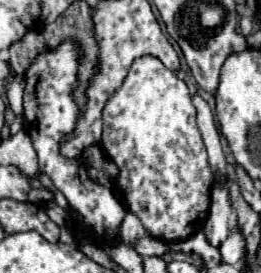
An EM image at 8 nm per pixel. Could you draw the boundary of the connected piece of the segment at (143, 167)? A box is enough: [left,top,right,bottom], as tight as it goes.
[101,56,211,242]

